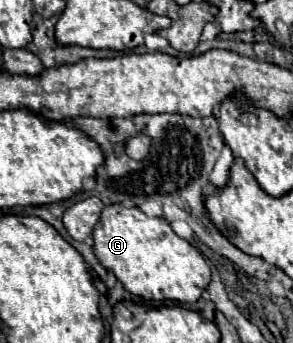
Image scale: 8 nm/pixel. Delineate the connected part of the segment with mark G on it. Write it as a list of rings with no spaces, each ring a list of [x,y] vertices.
[[[106,206],[94,226],[94,254],[122,286],[144,300],[176,300],[194,304],[210,284],[210,268],[200,252],[182,240],[164,218],[150,218],[140,208]]]

